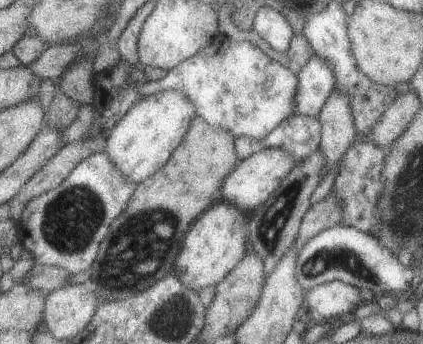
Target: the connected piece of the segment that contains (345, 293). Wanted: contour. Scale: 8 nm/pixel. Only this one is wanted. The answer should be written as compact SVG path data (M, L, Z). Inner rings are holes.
M332 280L331 282L318 285L318 287L314 287L314 289L307 290L305 298L309 307L306 311L308 318L322 322L335 322L337 318L344 315L344 313L353 313L359 306L365 304L360 287L354 287L354 285L350 285L350 283L344 283L338 280Z

